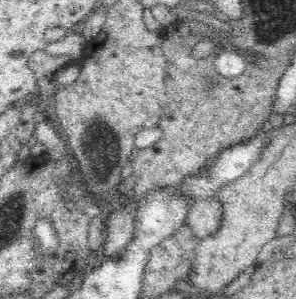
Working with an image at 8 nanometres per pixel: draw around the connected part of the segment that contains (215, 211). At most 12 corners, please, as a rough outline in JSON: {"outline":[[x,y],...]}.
{"outline":[[199,198],[187,210],[186,224],[200,239],[221,226],[223,205]]}

